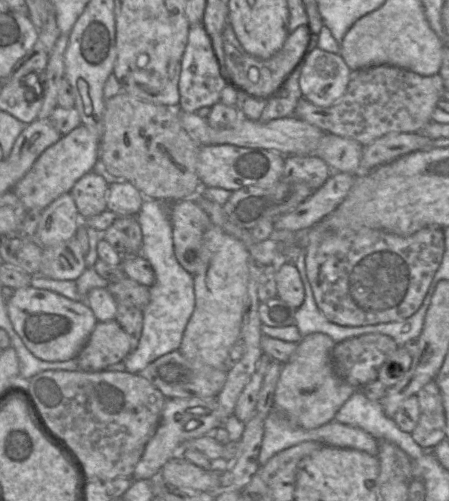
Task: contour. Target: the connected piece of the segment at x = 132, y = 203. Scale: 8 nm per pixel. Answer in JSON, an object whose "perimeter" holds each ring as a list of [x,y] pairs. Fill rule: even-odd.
{"perimeter":[[[114,181],[110,185],[107,210],[122,216],[137,216],[145,197],[128,181]]]}

